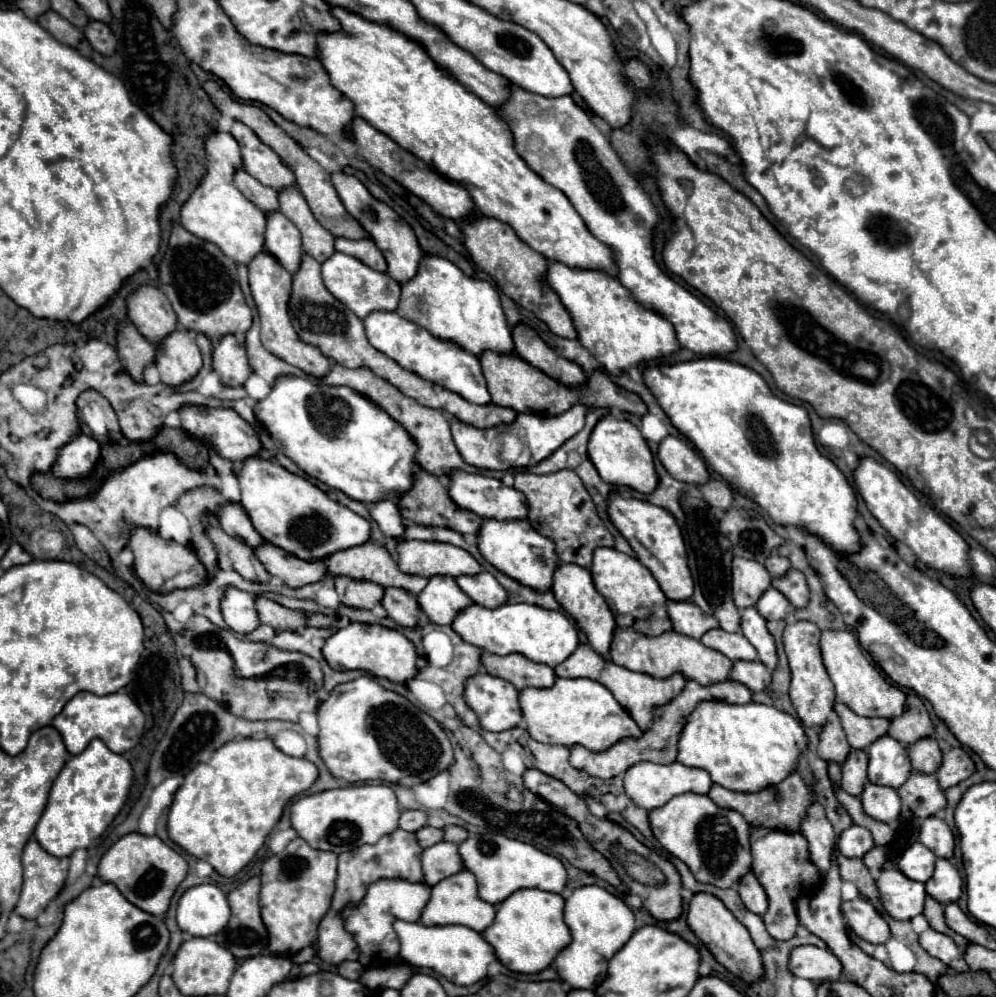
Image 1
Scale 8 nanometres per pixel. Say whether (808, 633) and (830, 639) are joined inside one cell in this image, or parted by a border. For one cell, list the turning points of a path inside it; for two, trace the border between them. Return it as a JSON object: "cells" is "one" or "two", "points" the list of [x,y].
{"cells":"two","points":[[821,630],[820,651],[824,667],[834,684],[835,700]]}

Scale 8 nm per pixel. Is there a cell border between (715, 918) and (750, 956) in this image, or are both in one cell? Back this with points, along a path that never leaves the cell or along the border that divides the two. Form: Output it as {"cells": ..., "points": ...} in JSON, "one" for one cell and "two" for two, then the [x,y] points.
{"cells":"one","points":[[730,938]]}

